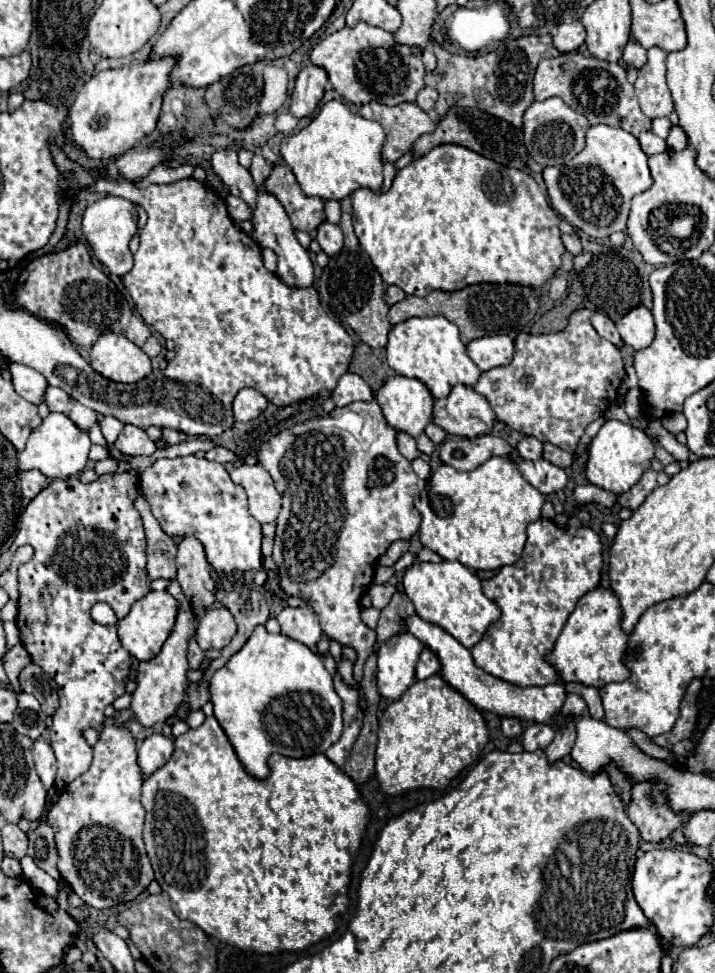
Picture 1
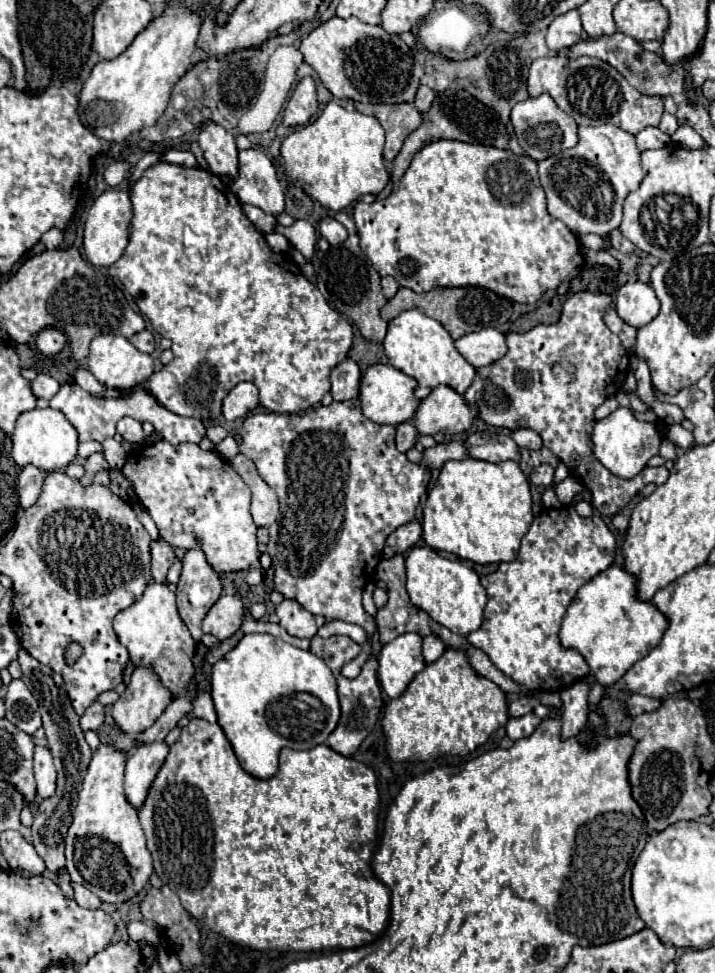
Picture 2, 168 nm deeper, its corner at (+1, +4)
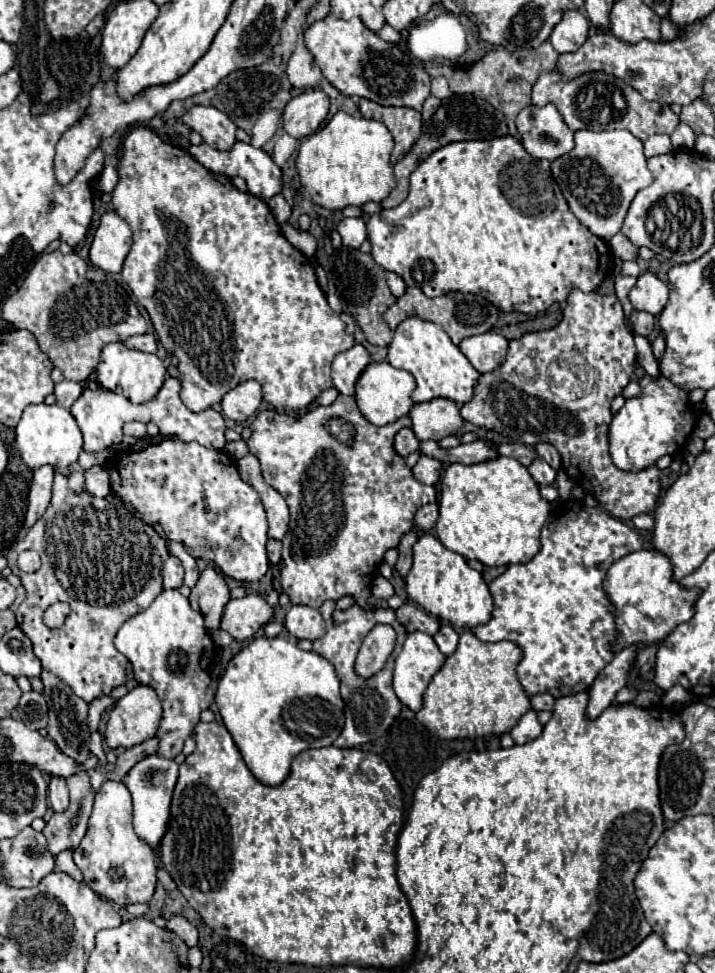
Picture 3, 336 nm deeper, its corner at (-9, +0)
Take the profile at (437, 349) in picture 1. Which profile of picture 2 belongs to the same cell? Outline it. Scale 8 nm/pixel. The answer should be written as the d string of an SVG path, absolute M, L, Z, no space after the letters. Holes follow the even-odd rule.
M418 309L404 311L388 323L388 333L384 339L384 353L392 367L396 367L398 371L418 381L418 389L416 389L418 399L426 399L430 391L436 389L438 385L448 385L454 391L464 393L476 373L476 369L458 353L454 339L446 331L446 327L440 321L430 319L428 315L420 313Z

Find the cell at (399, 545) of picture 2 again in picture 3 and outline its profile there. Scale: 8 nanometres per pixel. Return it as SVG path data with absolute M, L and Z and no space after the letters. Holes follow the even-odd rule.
M432 501L430 505L422 505L422 509L418 509L418 513L416 513L416 525L414 525L414 529L418 529L418 531L430 531L434 527L436 519L438 519L438 503Z

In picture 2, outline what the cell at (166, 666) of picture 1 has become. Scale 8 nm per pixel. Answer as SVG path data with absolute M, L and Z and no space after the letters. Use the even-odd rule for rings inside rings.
M138 665L130 685L112 705L112 717L124 733L142 733L164 713L172 697L174 695L162 685L154 669Z

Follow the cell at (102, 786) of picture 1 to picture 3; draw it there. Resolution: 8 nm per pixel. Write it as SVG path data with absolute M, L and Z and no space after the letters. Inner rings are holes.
M104 781L96 793L88 831L74 851L74 861L82 871L84 883L116 905L148 903L156 887L156 853L136 837L132 827L132 797L122 781Z

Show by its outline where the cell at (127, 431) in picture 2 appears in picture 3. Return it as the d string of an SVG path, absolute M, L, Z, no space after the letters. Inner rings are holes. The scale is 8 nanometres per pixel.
M130 421L124 425L124 435L134 435L134 437L146 437L146 425L140 421Z

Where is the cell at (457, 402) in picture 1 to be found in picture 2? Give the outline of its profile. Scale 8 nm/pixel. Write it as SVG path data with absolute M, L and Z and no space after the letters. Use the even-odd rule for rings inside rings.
M448 385L436 387L416 409L414 423L424 435L458 435L468 431L478 417L478 409Z

